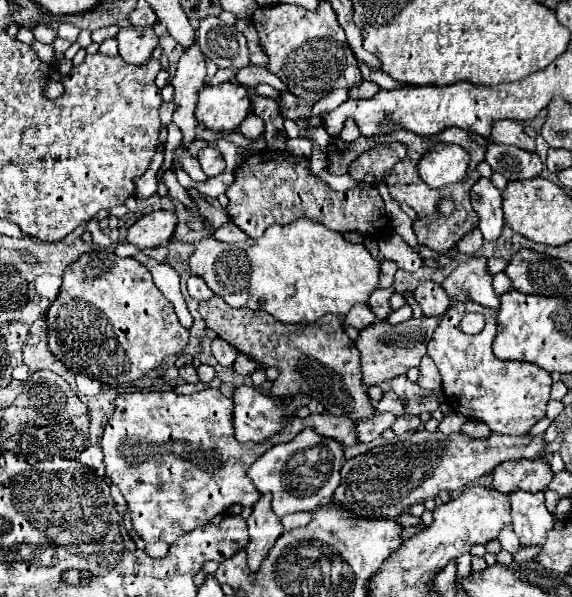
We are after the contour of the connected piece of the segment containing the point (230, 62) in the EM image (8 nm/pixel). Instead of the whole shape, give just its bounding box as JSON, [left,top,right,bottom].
[196,16,250,68]

